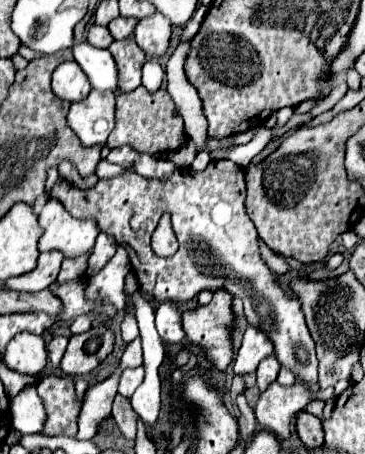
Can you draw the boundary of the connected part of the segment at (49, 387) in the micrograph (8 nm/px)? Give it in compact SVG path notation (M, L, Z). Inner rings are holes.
M47 376L37 384L37 392L43 400L45 406L45 424L43 424L43 434L47 436L75 436L77 434L77 416L79 416L79 408L81 404L77 404L75 398L75 390L73 390L73 378L71 376Z

